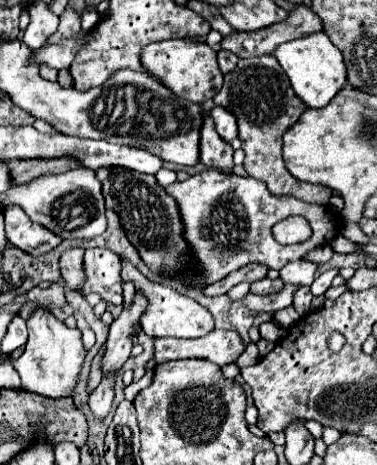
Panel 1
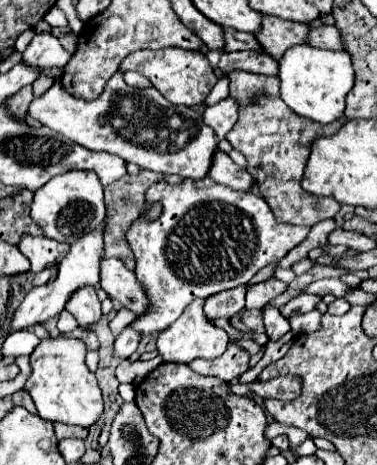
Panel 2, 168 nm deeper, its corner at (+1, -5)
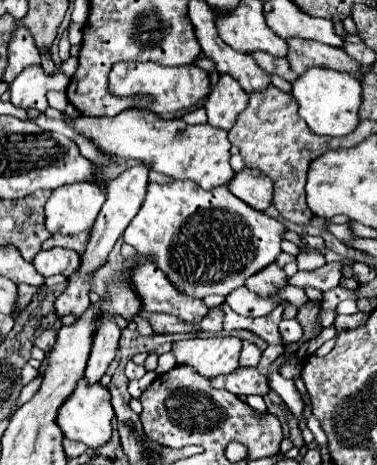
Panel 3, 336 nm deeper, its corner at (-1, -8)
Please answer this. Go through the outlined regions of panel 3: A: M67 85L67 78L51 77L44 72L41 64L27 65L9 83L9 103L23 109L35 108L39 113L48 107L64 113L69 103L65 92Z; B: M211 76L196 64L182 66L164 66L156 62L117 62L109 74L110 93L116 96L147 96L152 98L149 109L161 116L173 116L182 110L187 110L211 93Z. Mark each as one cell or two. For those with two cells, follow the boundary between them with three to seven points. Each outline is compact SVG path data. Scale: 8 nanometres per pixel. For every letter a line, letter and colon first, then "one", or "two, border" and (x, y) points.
A: two, border (64, 91), (50, 90), (45, 95), (48, 106)
B: one

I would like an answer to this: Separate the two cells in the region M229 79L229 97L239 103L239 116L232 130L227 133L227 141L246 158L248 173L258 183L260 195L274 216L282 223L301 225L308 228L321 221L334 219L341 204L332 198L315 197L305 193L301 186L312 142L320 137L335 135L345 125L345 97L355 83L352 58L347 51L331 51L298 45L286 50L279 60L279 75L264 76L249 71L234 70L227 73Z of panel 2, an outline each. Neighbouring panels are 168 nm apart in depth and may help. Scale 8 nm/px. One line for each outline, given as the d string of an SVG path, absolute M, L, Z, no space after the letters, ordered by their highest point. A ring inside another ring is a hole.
M298 45L286 50L279 60L280 97L293 113L317 124L344 119L345 97L355 83L352 58L347 51L331 51Z
M234 70L227 73L227 78L228 95L239 103L239 116L226 139L234 150L240 151L246 158L245 169L258 183L259 196L263 197L277 220L312 228L321 221L334 219L341 204L332 198L315 197L305 193L301 180L312 142L320 137L335 135L345 125L346 119L321 125L293 113L280 97L278 76Z

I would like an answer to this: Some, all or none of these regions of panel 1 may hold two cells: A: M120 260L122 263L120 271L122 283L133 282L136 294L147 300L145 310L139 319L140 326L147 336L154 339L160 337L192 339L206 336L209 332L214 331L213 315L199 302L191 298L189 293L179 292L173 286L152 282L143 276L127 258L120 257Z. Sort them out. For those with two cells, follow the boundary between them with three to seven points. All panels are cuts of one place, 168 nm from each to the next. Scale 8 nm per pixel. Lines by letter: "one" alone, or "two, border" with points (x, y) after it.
A: one

